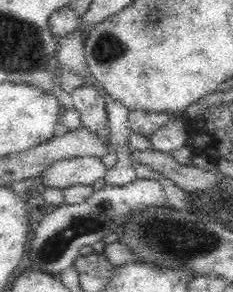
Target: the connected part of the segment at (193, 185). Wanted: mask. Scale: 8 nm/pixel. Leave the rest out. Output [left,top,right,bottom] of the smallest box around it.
[131,149,216,192]

